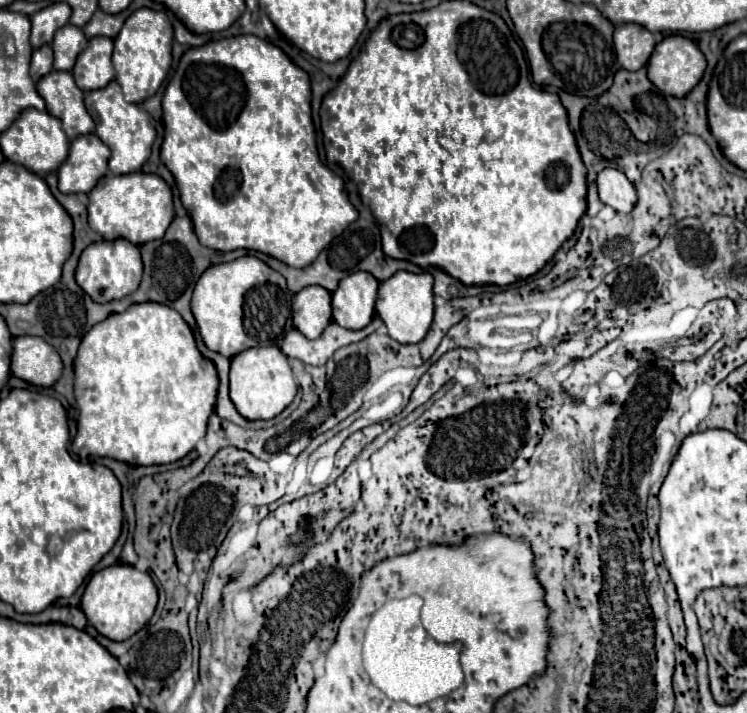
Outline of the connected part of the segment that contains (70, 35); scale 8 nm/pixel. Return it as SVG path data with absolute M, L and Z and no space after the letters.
M65 24L63 28L59 28L59 32L55 32L51 46L55 52L53 68L69 72L75 64L77 54L87 48L87 38L81 28L75 28L73 24Z

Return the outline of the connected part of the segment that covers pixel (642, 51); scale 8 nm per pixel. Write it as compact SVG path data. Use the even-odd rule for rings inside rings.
M621 24L613 32L613 46L621 68L639 70L647 64L655 48L655 38L639 24Z

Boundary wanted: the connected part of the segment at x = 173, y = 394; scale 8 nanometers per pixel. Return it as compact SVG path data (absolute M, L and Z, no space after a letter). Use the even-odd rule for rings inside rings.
M143 302L143 304L131 304L131 308L127 308L121 314L111 314L107 320L95 324L87 336L83 336L81 344L79 344L79 352L75 358L75 398L77 398L77 406L79 406L79 422L77 422L77 436L73 440L73 452L79 458L87 458L87 456L107 456L119 462L127 462L131 466L151 466L151 464L169 464L175 462L183 456L187 456L199 438L205 436L205 428L207 428L207 420L213 412L215 406L215 398L217 398L217 388L219 388L219 378L217 378L217 370L215 364L207 358L201 356L201 352L195 346L195 338L191 328L187 326L187 322L179 316L179 312L175 312L173 308L167 308L165 304L157 304L157 302Z

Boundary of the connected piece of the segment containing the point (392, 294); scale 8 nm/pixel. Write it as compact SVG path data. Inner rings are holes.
M399 270L395 276L379 284L375 310L389 328L389 336L401 344L421 342L433 320L433 276L429 272L413 274Z

